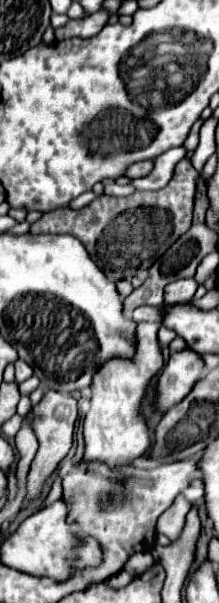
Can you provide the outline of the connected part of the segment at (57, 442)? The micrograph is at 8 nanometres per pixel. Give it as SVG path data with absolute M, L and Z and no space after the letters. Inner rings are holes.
M49 390L37 404L33 404L27 418L29 418L29 424L37 436L37 440L39 440L39 450L37 450L37 456L35 456L29 476L27 476L27 498L25 498L23 506L31 504L39 498L43 482L51 476L51 472L57 468L61 458L69 452L73 428L75 428L75 420L77 420L77 400L73 396Z

